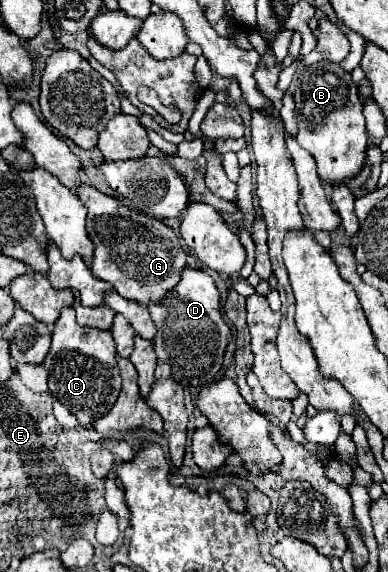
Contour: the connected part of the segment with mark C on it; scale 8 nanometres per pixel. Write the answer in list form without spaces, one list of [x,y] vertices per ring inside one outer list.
[[[64,308],[54,332],[52,346],[44,360],[44,368],[48,370],[48,388],[50,394],[66,406],[82,426],[92,426],[98,418],[110,412],[114,406],[122,378],[116,364],[116,346],[112,334],[108,330],[92,330],[76,324],[74,308]]]

